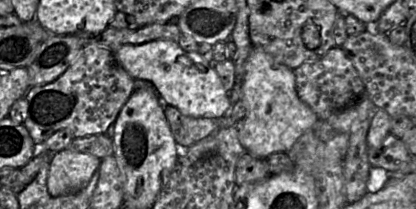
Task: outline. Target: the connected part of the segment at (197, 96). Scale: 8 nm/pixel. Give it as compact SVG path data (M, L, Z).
M159 39L142 44L125 44L114 52L114 56L132 78L151 83L164 104L176 107L187 116L219 119L229 113L229 92L225 90L213 61L205 60L198 52L185 51L176 41Z

